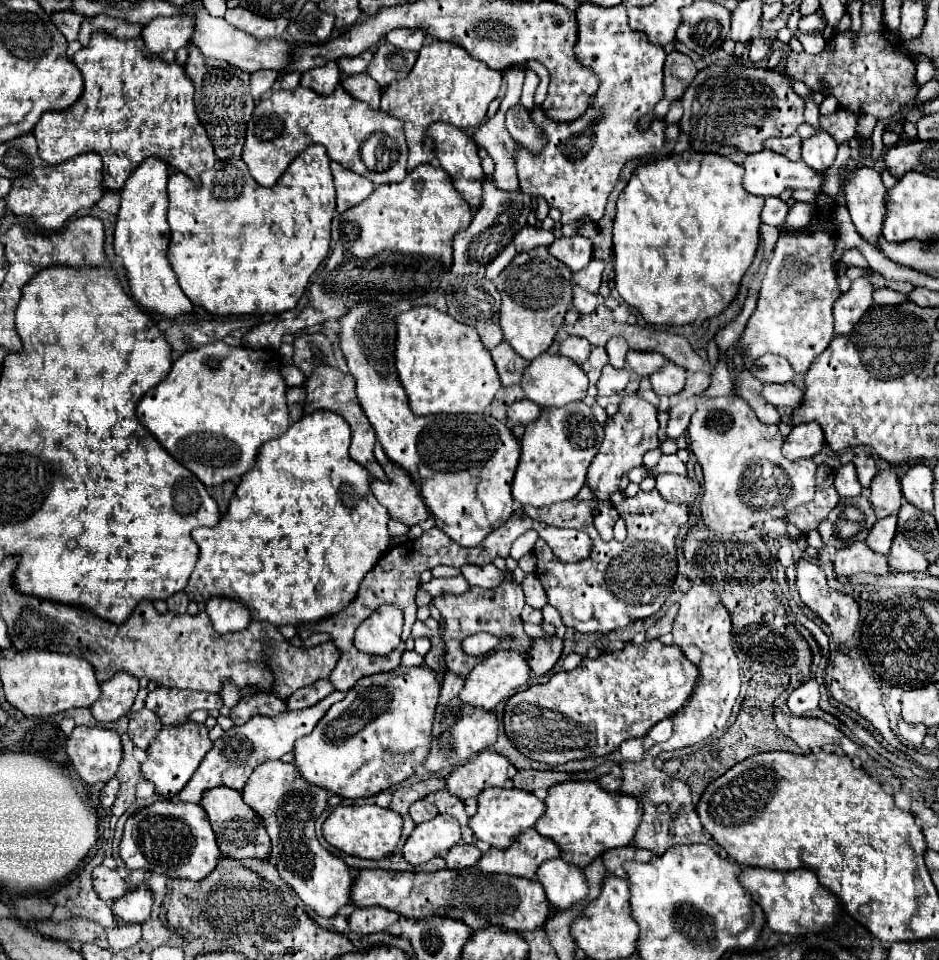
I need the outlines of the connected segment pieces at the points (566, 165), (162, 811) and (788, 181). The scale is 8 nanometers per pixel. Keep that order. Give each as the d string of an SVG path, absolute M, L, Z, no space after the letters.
M579 3L575 9L577 23L579 23L579 39L575 43L575 53L579 63L599 75L599 89L591 101L591 105L585 109L585 113L567 123L557 123L553 119L547 119L541 107L533 107L529 111L529 117L533 123L537 123L545 137L547 143L545 147L533 155L525 147L517 147L515 155L515 167L519 175L519 187L523 193L531 195L533 199L545 199L549 207L555 207L561 211L561 223L581 223L585 217L591 221L599 221L603 217L603 209L607 203L607 197L611 189L617 183L617 177L623 169L623 165L641 155L653 155L661 151L665 143L665 129L667 123L665 119L653 119L651 127L647 131L637 131L635 123L639 117L651 113L655 105L663 99L663 61L665 61L665 51L661 45L649 43L645 33L633 31L627 21L627 11L625 5L615 5L615 7L599 7L595 3Z
M165 799L139 809L127 819L119 855L129 869L145 869L167 877L201 881L215 869L219 861L219 847L201 805L181 801L173 803Z
M769 149L747 155L747 161L743 167L745 167L745 175L743 175L745 189L751 195L759 195L759 197L779 197L785 189L793 189L793 191L809 189L809 191L819 193L823 187L823 177L825 177L823 173L817 173L815 169L807 167L803 161L797 161L797 163L789 161L787 157Z

